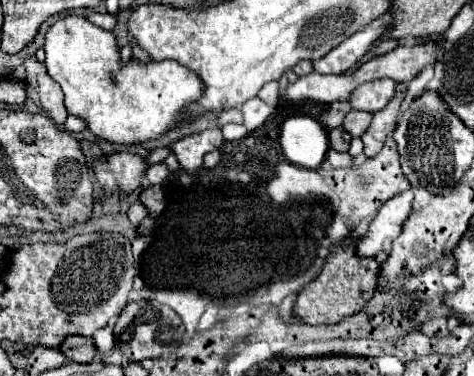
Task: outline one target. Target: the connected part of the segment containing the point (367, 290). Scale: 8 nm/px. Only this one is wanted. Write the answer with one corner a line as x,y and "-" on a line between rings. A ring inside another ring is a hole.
353,240
345,250
341,244
333,244
331,256
327,258
321,274
299,292
297,302
293,306
293,316
307,324
337,324
343,318
359,312
371,300
377,290
377,276
379,262
375,258
369,260
355,256

